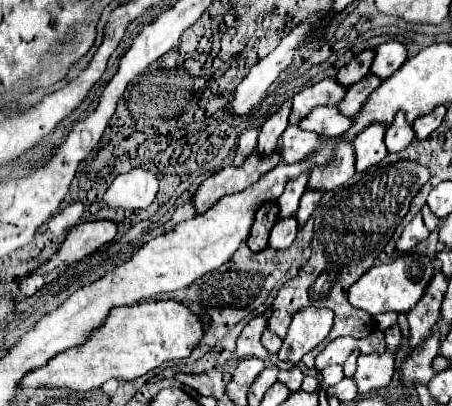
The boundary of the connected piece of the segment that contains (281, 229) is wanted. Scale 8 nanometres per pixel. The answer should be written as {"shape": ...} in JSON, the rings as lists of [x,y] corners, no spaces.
{"shape":[[[287,218],[287,220],[279,220],[275,226],[273,226],[273,230],[271,230],[271,236],[269,236],[269,248],[273,248],[273,250],[287,250],[291,244],[293,244],[293,240],[295,240],[295,236],[297,236],[297,222],[295,222],[295,218]]]}

